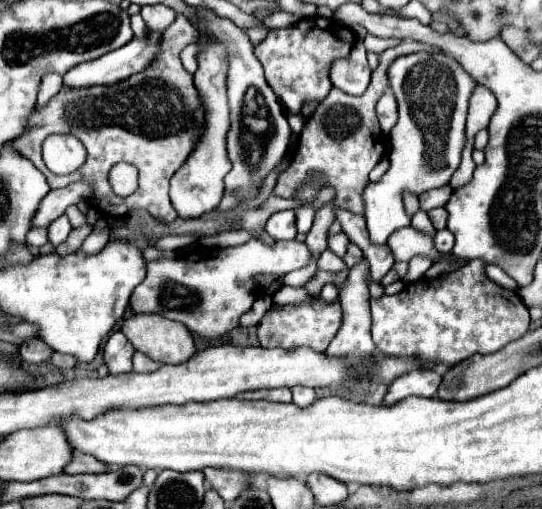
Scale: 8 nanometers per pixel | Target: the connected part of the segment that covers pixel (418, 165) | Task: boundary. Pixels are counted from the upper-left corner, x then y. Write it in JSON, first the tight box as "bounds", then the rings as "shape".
{"bounds":[364,52,478,244],"shape":[[[416,52],[408,56],[400,56],[392,62],[388,68],[390,88],[398,100],[398,122],[390,130],[390,168],[378,182],[370,182],[364,190],[364,202],[366,202],[366,226],[370,232],[370,240],[376,244],[384,244],[386,238],[402,228],[410,226],[410,216],[404,210],[402,204],[402,192],[410,190],[414,194],[426,192],[430,188],[446,186],[454,174],[454,170],[460,166],[460,154],[466,144],[466,114],[468,114],[468,102],[478,86],[476,80],[448,54],[442,52]]]}

